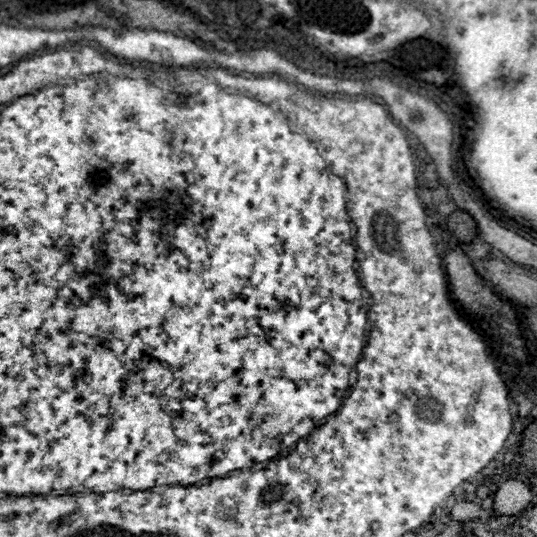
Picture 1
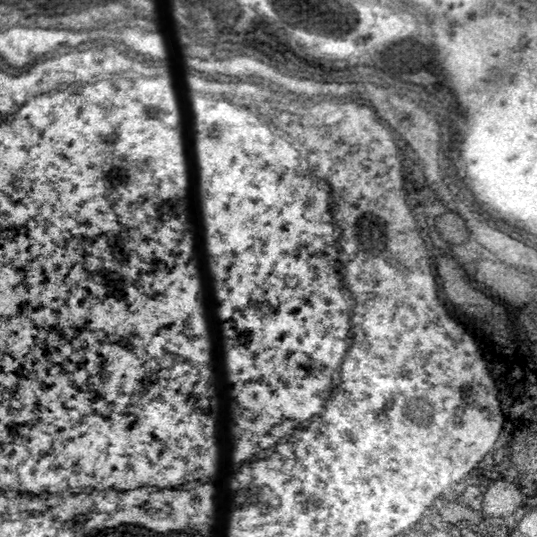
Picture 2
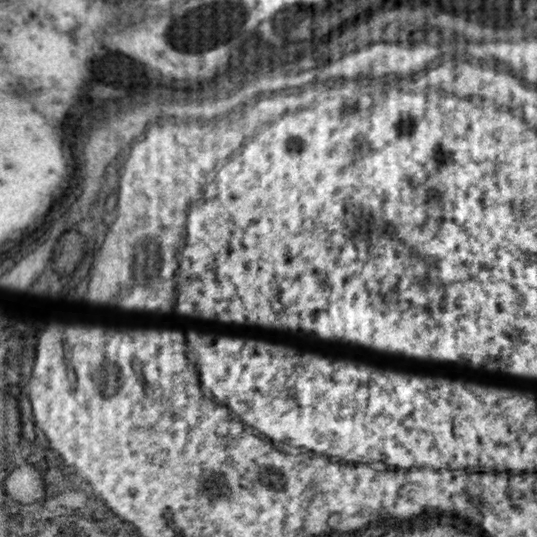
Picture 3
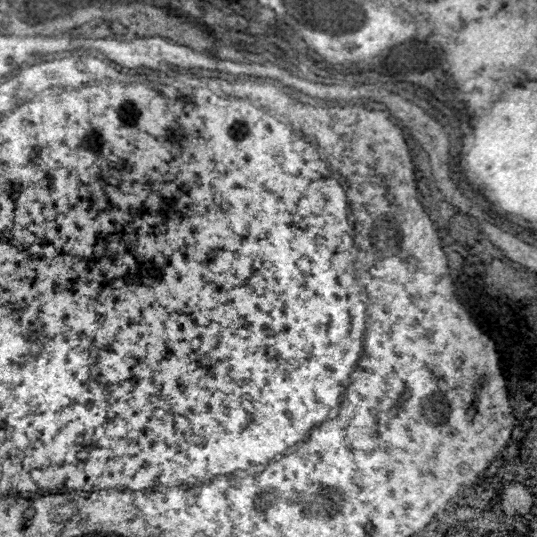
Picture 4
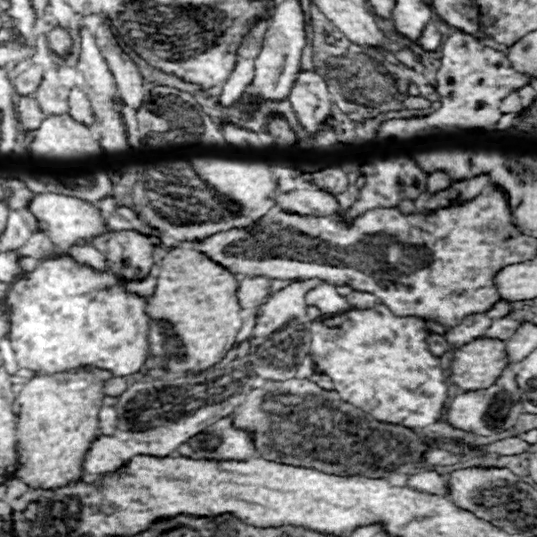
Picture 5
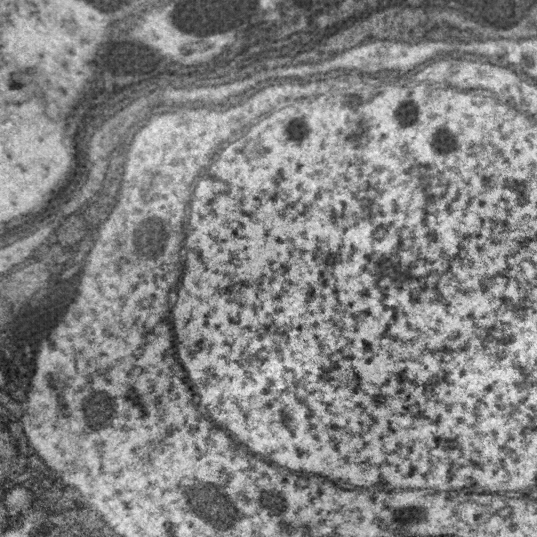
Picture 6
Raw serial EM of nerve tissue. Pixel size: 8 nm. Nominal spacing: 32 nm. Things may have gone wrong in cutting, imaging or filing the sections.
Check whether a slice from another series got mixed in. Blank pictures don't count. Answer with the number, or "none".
5

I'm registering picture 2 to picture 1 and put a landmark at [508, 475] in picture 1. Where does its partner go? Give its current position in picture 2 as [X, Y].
[497, 476]

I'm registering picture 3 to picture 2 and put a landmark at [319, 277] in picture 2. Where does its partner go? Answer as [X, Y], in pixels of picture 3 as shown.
[193, 302]

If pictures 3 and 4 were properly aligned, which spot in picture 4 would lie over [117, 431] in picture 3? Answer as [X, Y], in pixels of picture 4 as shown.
[423, 452]

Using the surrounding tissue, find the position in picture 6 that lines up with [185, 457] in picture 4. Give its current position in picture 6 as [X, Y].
[351, 457]

